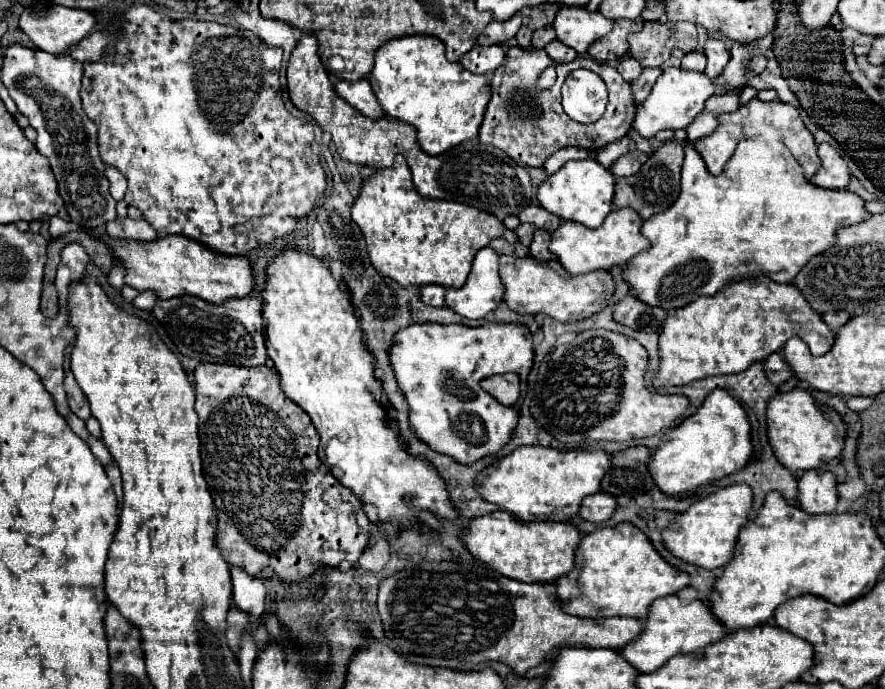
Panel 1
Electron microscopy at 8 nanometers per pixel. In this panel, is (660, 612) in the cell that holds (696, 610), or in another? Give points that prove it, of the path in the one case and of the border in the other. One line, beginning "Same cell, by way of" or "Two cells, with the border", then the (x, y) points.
Same cell, by way of (668, 616)

